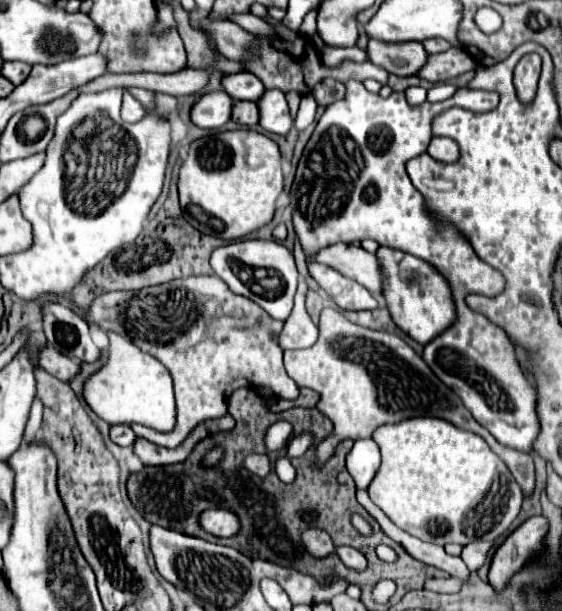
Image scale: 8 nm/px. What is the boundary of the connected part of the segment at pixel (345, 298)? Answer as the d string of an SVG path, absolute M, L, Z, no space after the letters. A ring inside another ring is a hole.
M311 263L307 265L311 277L319 283L319 287L343 309L343 311L365 311L365 309L375 309L377 299L357 281L343 277L335 269L321 265L321 263Z

